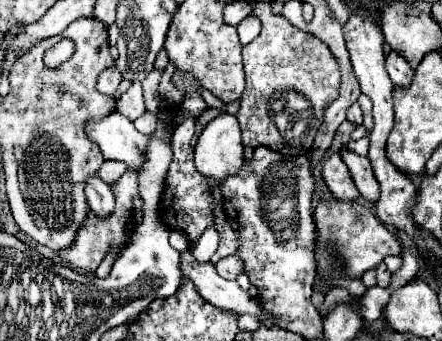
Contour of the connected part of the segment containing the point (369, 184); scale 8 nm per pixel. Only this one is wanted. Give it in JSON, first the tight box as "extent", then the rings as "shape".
{"extent":[341,147,379,203],"shape":[[[345,147],[341,149],[341,157],[345,159],[345,165],[349,167],[349,171],[353,175],[353,181],[355,181],[361,197],[365,201],[375,203],[379,199],[379,183],[377,183],[377,179],[373,175],[369,159],[361,157],[361,155],[355,155],[355,153],[347,151]]]}

